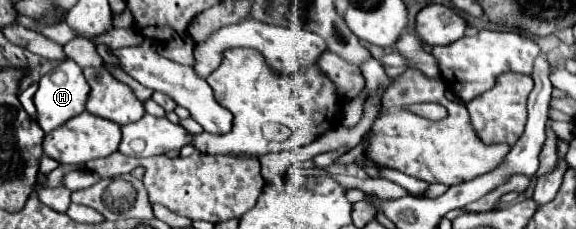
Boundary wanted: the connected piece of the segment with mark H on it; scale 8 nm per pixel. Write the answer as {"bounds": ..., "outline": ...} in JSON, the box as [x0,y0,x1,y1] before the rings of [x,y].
{"bounds":[34,60,90,134],"outline":[[[64,60],[52,72],[42,76],[42,80],[40,80],[40,88],[34,96],[34,104],[38,110],[38,124],[42,126],[42,130],[46,134],[50,130],[66,124],[70,118],[74,118],[86,110],[88,96],[90,96],[90,86],[82,74],[82,68],[72,60]]]}

